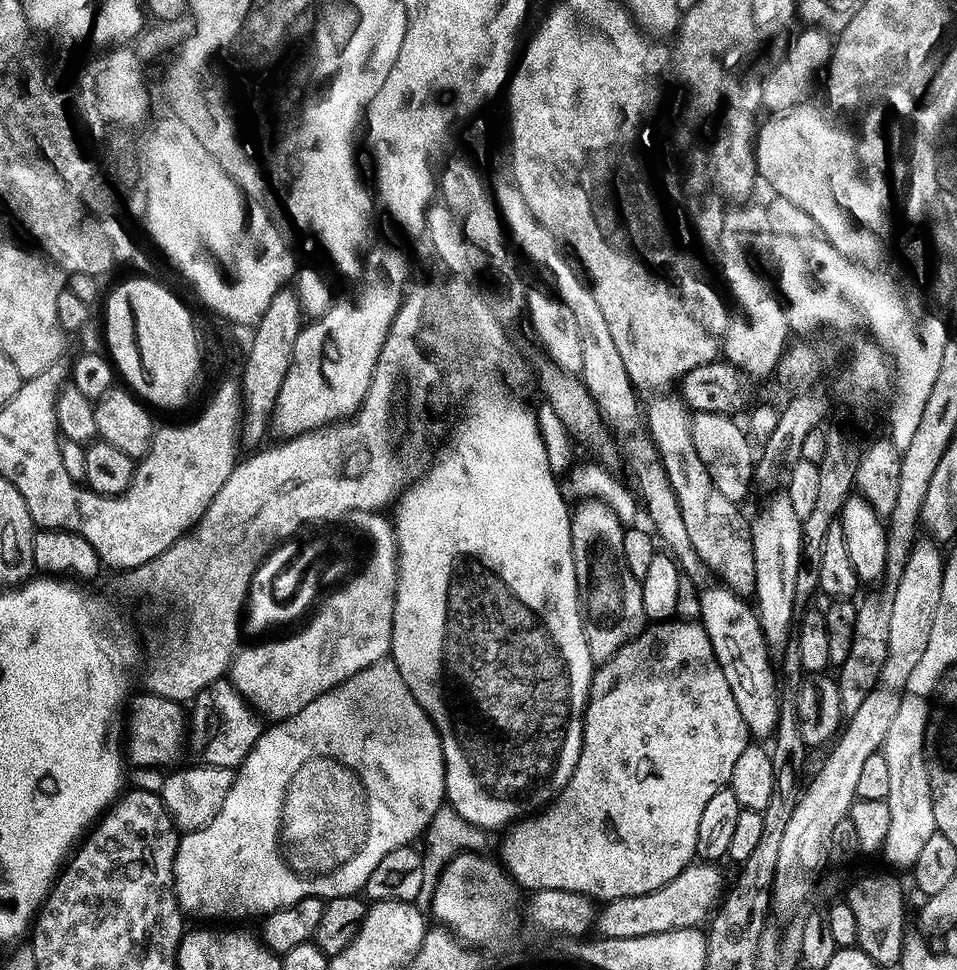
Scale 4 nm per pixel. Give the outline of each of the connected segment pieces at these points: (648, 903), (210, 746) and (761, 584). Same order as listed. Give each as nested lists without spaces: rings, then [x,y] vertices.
[[[693,862],[680,871],[678,878],[666,882],[666,886],[650,894],[607,901],[597,911],[595,931],[600,931],[597,933],[603,938],[636,938],[646,934],[660,934],[675,928],[694,928],[703,925],[713,911],[718,893],[725,887],[724,876],[716,868],[719,867],[712,862]]]
[[[221,678],[210,682],[190,701],[190,711],[186,716],[186,744],[192,747],[192,752],[203,763],[210,766],[222,766],[223,768],[237,769],[246,754],[262,731],[262,720],[254,711],[251,704],[245,700],[243,694],[233,686],[231,679]]]
[[[780,494],[780,496],[772,496],[764,505],[760,508],[760,513],[756,516],[756,521],[753,519],[750,524],[750,535],[752,537],[752,550],[754,552],[754,582],[756,587],[754,589],[754,611],[756,617],[760,619],[760,630],[764,635],[764,641],[768,644],[769,649],[782,650],[787,644],[790,643],[790,624],[794,622],[794,616],[792,620],[792,610],[796,606],[796,583],[798,582],[798,566],[800,565],[800,547],[802,546],[802,534],[800,533],[800,519],[798,514],[794,514],[794,508],[790,506],[790,498],[786,494]]]

